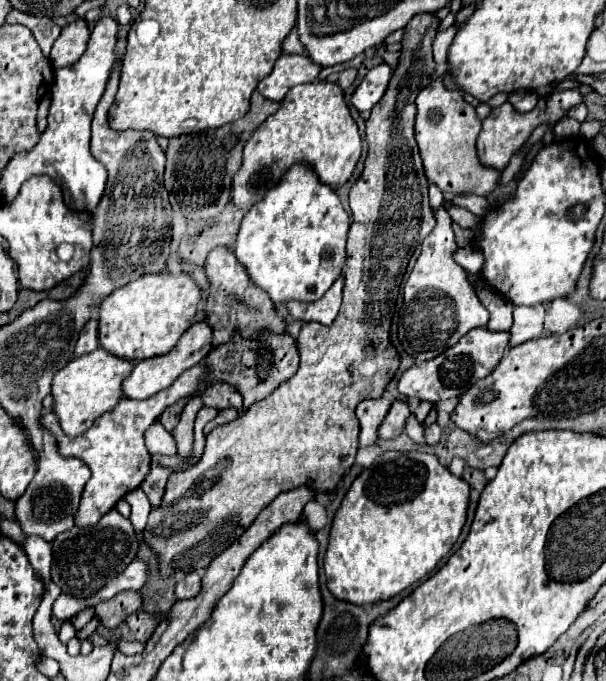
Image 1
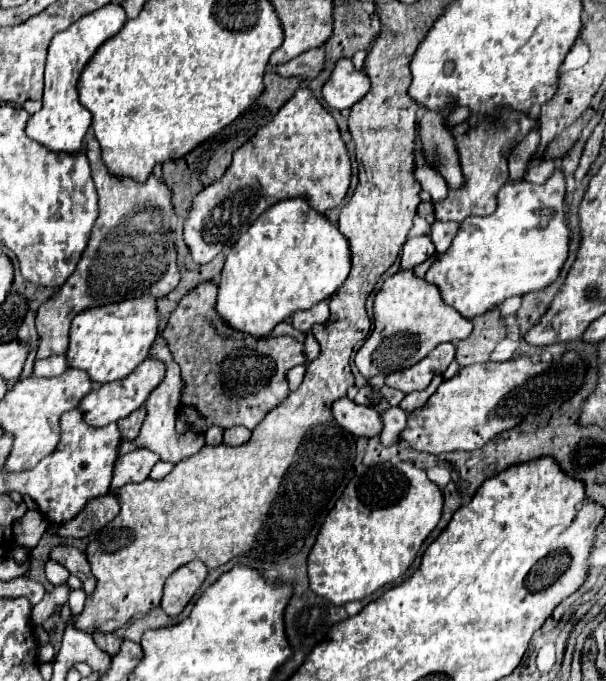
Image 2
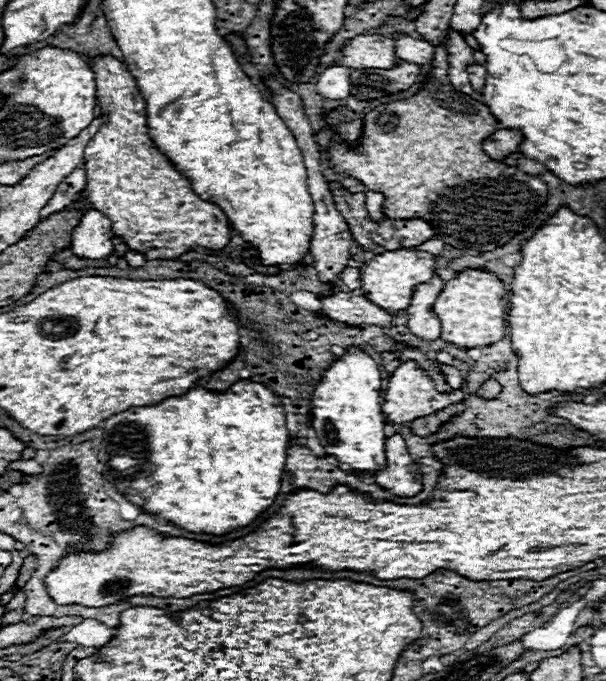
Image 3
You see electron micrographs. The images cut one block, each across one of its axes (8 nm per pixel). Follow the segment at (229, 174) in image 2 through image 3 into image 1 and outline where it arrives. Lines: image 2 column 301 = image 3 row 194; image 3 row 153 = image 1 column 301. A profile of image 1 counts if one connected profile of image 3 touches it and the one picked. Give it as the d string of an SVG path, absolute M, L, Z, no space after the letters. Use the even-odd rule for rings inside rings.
M310 82L288 90L280 102L276 114L250 136L244 146L242 168L234 176L232 200L236 206L248 210L260 202L264 194L276 186L280 176L296 162L308 162L314 166L320 180L332 188L342 186L354 172L362 154L362 140L350 108L344 98L344 90L334 82Z

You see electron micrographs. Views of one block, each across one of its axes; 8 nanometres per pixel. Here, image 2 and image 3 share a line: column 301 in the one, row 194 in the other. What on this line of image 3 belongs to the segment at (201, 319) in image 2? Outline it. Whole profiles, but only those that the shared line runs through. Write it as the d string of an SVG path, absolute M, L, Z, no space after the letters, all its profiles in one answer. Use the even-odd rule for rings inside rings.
M338 180L334 182L328 182L330 184L330 192L332 192L332 198L336 200L336 208L342 212L344 220L348 222L350 226L350 232L354 236L354 240L358 242L360 248L364 250L370 250L372 254L380 254L380 252L386 252L386 250L400 250L400 248L416 248L420 244L424 244L426 240L434 238L434 230L428 222L424 220L378 220L378 222L372 222L368 212L366 212L366 204L364 204L364 192L348 192L344 186L340 186Z

